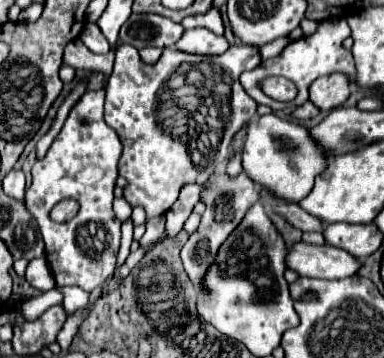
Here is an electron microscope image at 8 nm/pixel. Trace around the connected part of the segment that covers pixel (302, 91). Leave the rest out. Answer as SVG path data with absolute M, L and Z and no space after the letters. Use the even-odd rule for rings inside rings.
M337 17L337 19L325 19L319 23L317 31L309 37L301 37L300 39L291 41L277 55L277 57L271 57L267 61L263 61L259 67L255 67L253 71L245 71L241 75L241 85L245 87L245 91L249 91L249 95L261 103L261 105L269 105L273 111L279 111L279 109L291 109L291 107L299 107L301 103L307 101L309 97L309 85L317 79L317 77L323 77L323 75L331 75L331 73L343 73L349 83L353 87L357 87L357 81L355 81L355 63L353 63L353 55L349 49L343 47L343 39L349 37L349 25L343 17ZM273 75L283 75L287 77L289 81L293 81L297 85L297 97L289 103L283 103L283 101L275 101L271 97L267 97L261 89L261 81L267 79L267 77L273 77Z

